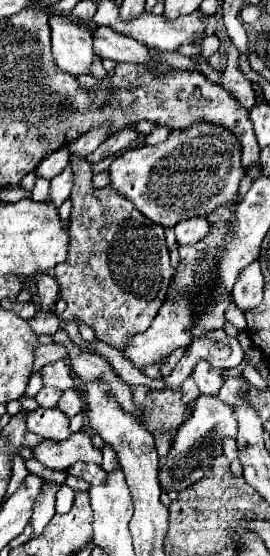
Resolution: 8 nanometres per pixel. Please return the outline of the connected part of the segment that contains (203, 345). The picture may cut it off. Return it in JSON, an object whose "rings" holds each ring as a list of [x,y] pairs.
{"rings":[[[222,329],[208,331],[208,335],[204,335],[204,337],[194,337],[194,341],[186,349],[184,357],[178,361],[172,375],[168,379],[164,379],[166,387],[168,389],[180,387],[180,383],[194,371],[194,367],[200,359],[212,363],[212,367],[216,367],[216,369],[230,369],[230,367],[240,365],[240,361],[244,359],[244,351],[242,351],[238,339],[228,337]]]}

